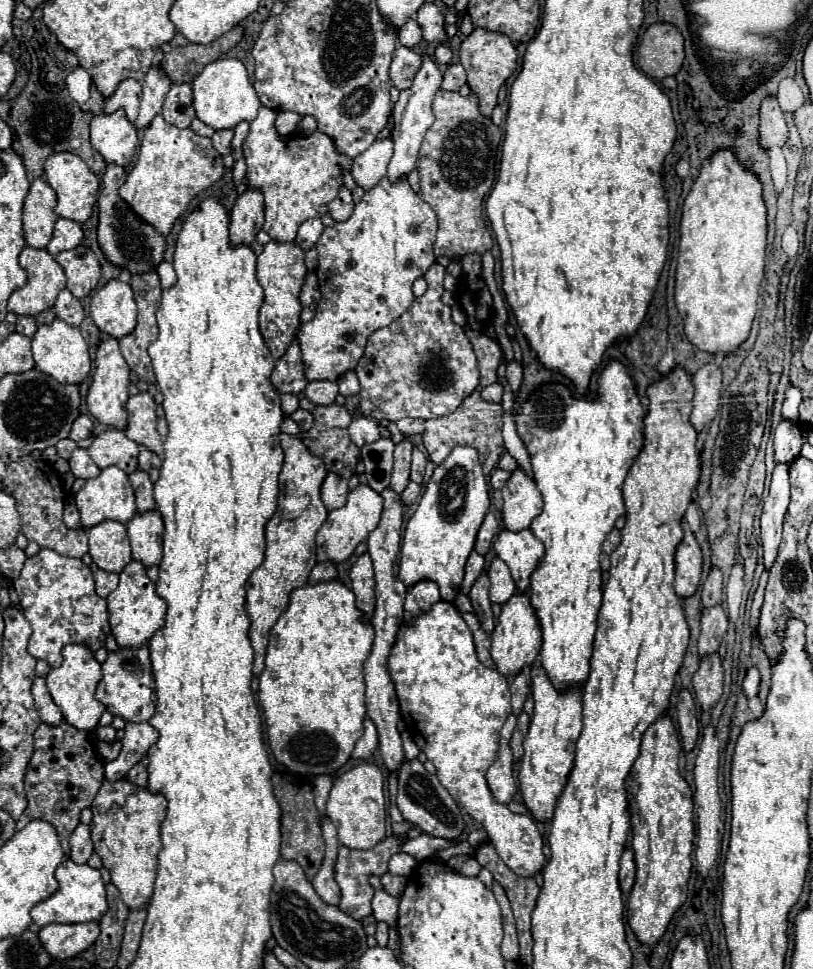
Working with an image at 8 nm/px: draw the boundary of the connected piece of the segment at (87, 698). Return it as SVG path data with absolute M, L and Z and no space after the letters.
M66 645L62 649L62 665L56 669L50 669L46 683L48 683L48 691L54 699L54 703L60 707L66 723L70 723L72 727L80 729L80 731L92 731L98 721L100 715L104 711L104 705L94 697L96 685L102 679L102 671L100 671L100 663L94 659L94 655L90 653L88 647L84 645Z

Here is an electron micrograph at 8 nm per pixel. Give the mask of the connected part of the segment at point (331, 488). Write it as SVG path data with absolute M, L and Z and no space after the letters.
M328 471L324 483L322 483L322 503L328 511L332 509L338 509L340 505L344 505L346 501L346 495L348 495L348 485L346 485L346 479Z

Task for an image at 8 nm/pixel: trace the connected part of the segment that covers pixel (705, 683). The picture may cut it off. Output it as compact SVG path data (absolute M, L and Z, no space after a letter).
M712 653L712 657L704 657L700 661L700 669L694 673L694 693L702 707L702 711L708 711L716 705L716 701L722 697L722 665L718 653Z

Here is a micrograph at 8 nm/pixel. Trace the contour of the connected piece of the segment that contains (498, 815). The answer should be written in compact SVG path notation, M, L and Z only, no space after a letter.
M436 601L430 611L412 617L410 621L402 621L400 631L396 635L396 643L390 649L388 657L388 673L394 683L394 691L400 703L400 715L406 723L406 729L418 749L434 763L436 777L446 787L456 803L460 803L470 817L480 821L494 843L500 859L520 877L530 877L544 867L544 853L542 853L542 835L528 815L518 815L494 801L488 783L486 783L486 769L498 757L498 739L500 729L508 715L512 713L510 707L510 689L504 675L496 669L484 667L474 649L472 631L462 619L462 613L450 601Z

